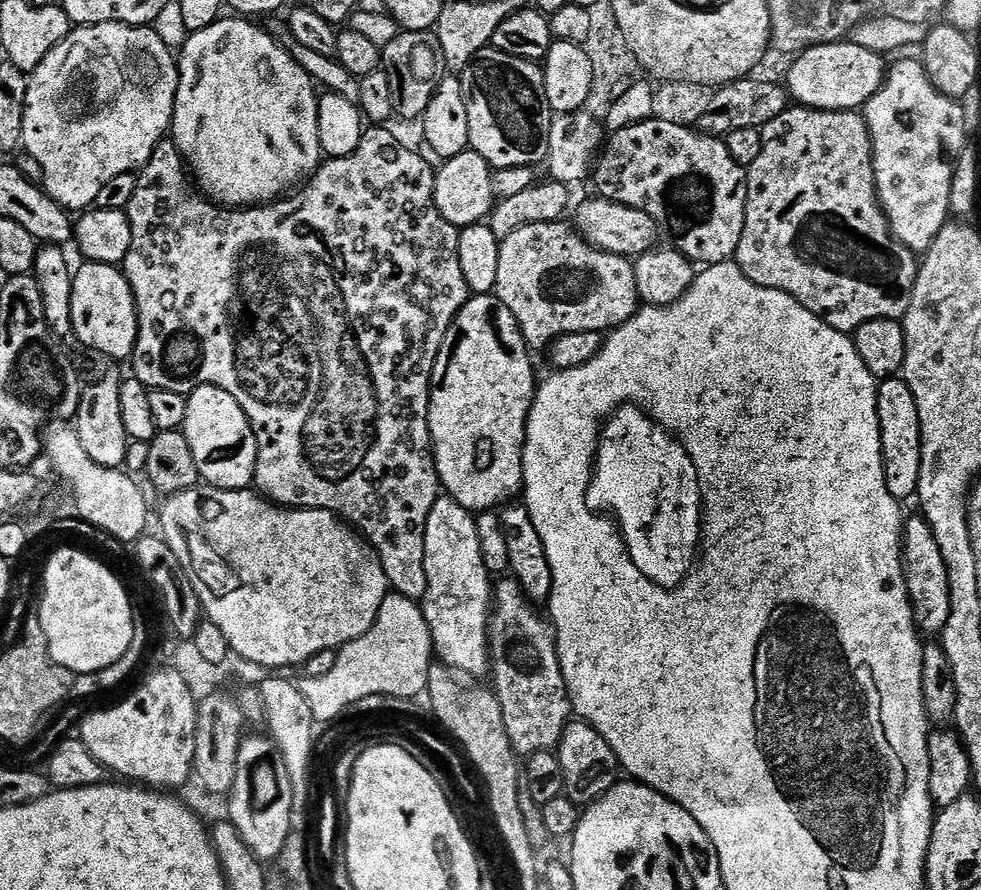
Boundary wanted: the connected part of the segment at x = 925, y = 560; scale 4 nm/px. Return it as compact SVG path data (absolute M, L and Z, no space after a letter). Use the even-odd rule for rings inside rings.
M916 514L913 520L911 517L905 523L902 533L902 555L908 597L912 603L917 629L924 634L939 634L946 626L946 618L950 618L950 588L946 564L942 562L942 554L938 551L938 542L934 542L934 530L930 530L923 515Z

